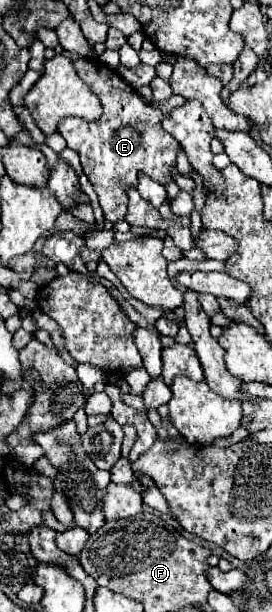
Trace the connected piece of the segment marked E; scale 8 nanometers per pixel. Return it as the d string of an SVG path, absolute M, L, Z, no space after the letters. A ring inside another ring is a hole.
M75 59L73 61L77 75L101 99L103 115L99 121L83 121L78 117L66 117L59 121L59 133L65 137L67 147L75 149L81 157L81 167L87 179L91 181L101 209L111 223L125 219L127 213L127 187L137 187L137 175L145 173L151 179L165 183L171 179L169 167L177 159L179 141L171 137L163 127L163 111L151 107L131 85L127 85L119 73L105 63L95 59Z

